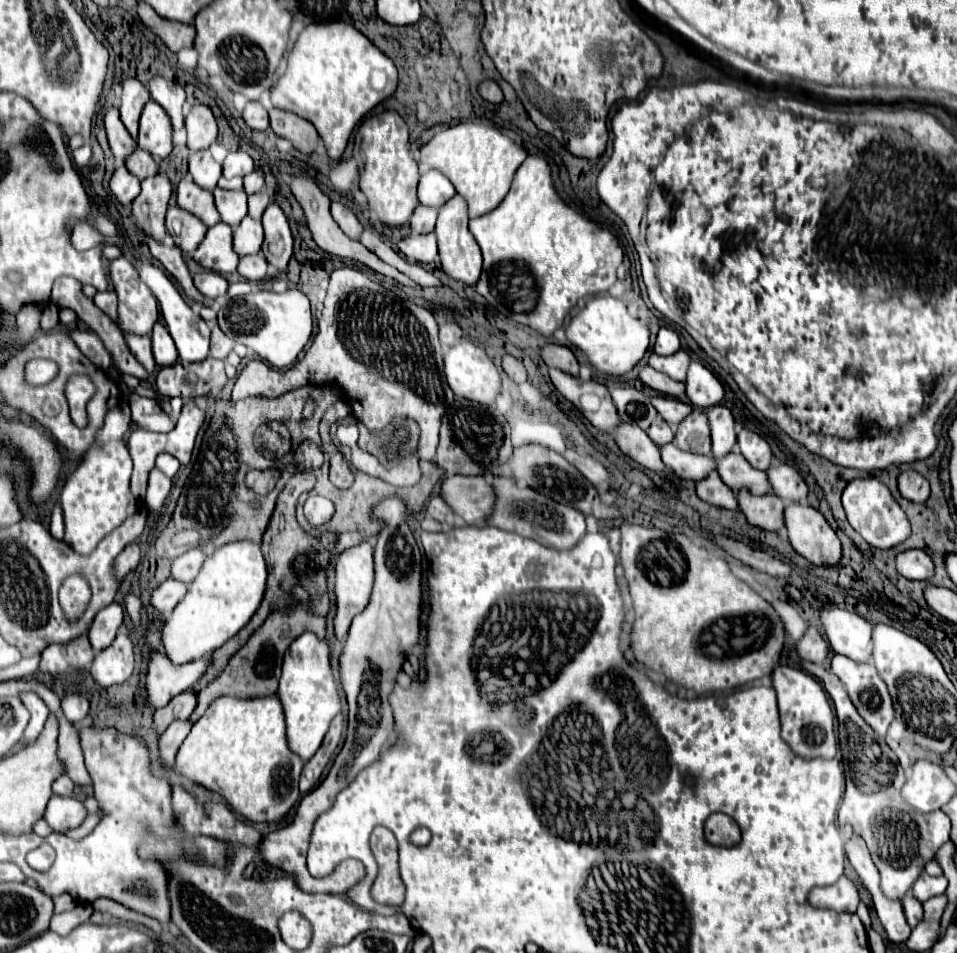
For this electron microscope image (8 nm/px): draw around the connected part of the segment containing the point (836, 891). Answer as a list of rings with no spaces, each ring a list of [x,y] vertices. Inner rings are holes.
[[[841,877],[835,885],[813,889],[809,893],[809,905],[817,907],[817,909],[855,913],[857,903],[859,903],[859,895],[855,895],[855,893],[857,893],[855,885],[847,877]]]

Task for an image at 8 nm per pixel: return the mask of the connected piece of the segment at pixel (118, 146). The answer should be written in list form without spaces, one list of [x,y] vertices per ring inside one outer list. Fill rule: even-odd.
[[[111,107],[111,109],[105,113],[105,129],[107,129],[107,137],[109,137],[111,151],[113,151],[113,155],[115,155],[115,161],[117,161],[117,163],[123,163],[125,157],[129,155],[129,151],[133,151],[135,141],[133,141],[133,137],[125,131],[125,125],[123,125],[121,119],[119,119],[119,109],[117,109],[117,107]]]

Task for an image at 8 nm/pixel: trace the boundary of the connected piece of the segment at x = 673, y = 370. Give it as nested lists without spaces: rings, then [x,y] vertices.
[[[677,351],[671,357],[659,357],[655,353],[651,353],[649,357],[649,365],[665,375],[669,375],[675,381],[685,381],[685,371],[689,365],[689,355],[685,351]]]

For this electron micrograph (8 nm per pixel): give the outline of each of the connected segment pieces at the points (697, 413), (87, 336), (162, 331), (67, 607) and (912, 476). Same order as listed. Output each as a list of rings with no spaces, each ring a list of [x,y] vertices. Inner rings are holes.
[[[693,409],[675,429],[675,439],[673,443],[681,451],[689,453],[699,453],[699,455],[709,455],[711,453],[711,437],[709,437],[709,427],[705,419],[703,409]]]
[[[69,331],[69,335],[73,337],[73,341],[77,343],[77,347],[87,355],[87,358],[97,367],[111,367],[113,359],[109,355],[109,351],[103,347],[101,339],[97,339],[97,335],[93,331]]]
[[[155,323],[151,339],[153,339],[153,357],[155,357],[155,363],[159,367],[173,365],[178,359],[178,352],[173,339],[171,339],[171,335],[169,335],[169,331],[165,329],[165,325]]]
[[[79,575],[75,577],[77,579],[65,579],[59,589],[59,603],[69,619],[77,619],[85,611],[91,597],[87,579],[79,579]]]
[[[903,471],[899,475],[899,491],[905,499],[909,499],[913,503],[925,503],[925,499],[929,499],[931,485],[917,471]]]

